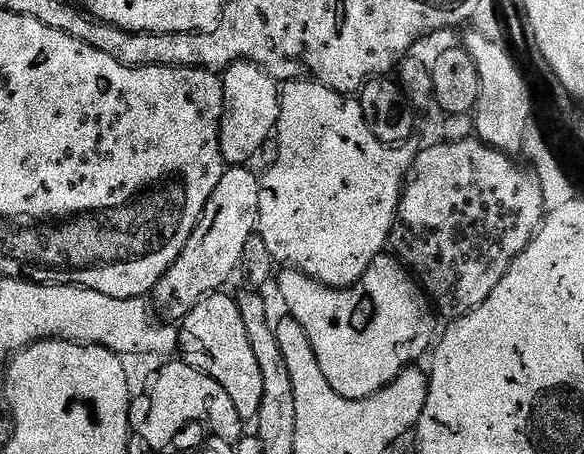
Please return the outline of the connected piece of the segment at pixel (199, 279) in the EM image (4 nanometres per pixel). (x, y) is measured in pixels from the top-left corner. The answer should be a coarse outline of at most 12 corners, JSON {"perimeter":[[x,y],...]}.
{"perimeter":[[228,166],[150,298],[179,323],[241,269],[261,179]]}

